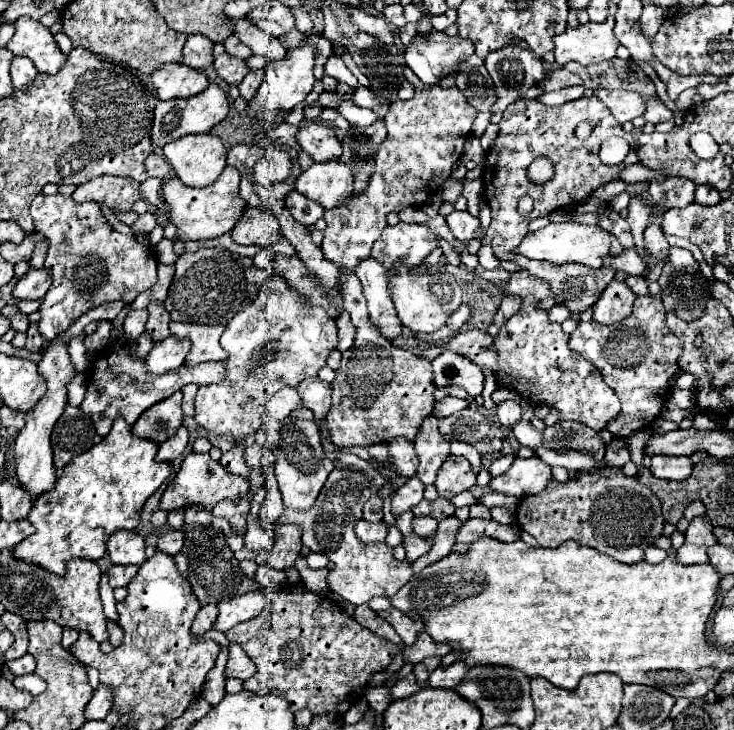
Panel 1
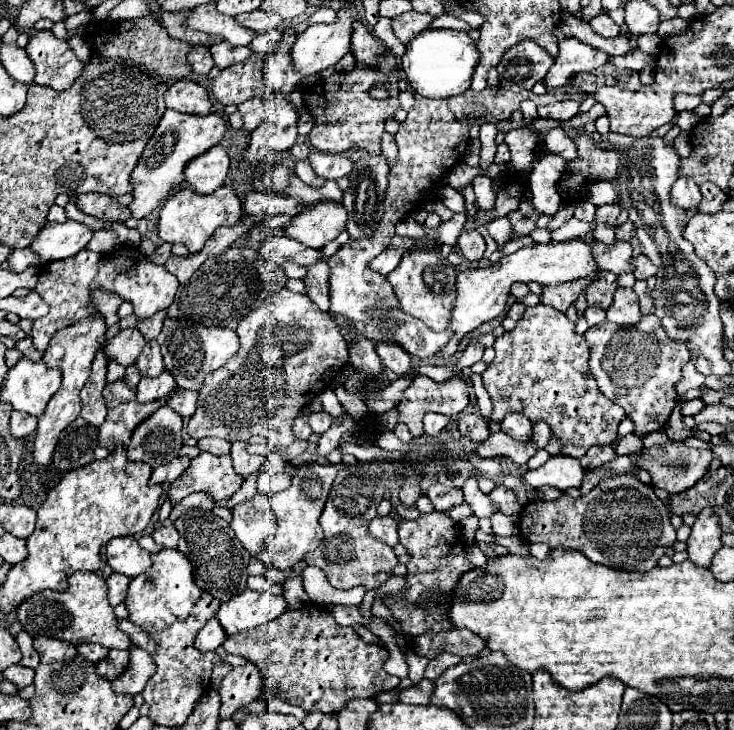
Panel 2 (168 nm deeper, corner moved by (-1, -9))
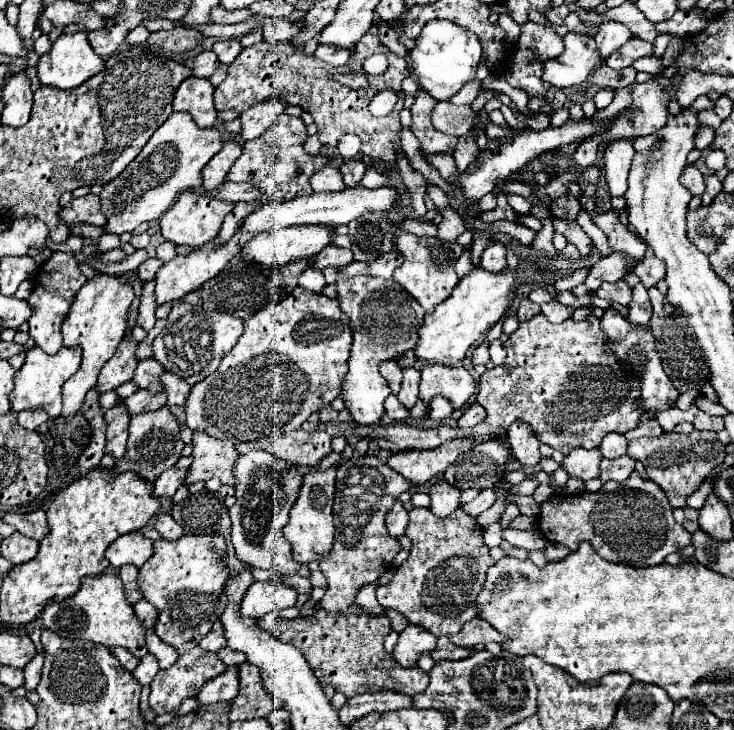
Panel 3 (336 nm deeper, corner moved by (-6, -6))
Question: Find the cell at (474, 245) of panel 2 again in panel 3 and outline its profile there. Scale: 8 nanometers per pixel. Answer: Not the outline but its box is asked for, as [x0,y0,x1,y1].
[481,242,507,272]

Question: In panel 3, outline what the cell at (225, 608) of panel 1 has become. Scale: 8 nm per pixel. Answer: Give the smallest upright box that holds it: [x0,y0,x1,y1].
[241,580,297,618]

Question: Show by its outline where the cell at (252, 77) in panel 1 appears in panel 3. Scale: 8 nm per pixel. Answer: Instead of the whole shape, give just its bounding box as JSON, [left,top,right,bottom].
[241,100,285,140]

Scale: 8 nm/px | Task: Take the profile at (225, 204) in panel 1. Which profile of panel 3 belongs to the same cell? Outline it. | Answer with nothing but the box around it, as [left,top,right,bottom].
[159,190,235,248]

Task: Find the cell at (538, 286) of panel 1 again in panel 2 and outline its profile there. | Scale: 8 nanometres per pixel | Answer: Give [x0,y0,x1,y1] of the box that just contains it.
[540,273,598,311]

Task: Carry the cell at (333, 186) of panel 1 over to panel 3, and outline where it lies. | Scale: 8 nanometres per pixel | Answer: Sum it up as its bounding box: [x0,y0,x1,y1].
[241,226,331,266]

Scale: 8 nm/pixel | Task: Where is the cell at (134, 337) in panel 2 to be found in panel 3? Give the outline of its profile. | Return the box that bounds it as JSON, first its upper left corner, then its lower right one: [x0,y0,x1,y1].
[97,336,137,394]

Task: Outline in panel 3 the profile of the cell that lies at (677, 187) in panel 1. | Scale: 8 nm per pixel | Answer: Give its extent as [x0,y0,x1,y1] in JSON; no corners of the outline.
[681,164,705,196]

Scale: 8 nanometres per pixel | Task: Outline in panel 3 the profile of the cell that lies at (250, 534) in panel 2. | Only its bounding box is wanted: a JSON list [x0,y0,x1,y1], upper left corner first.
[229,450,311,578]

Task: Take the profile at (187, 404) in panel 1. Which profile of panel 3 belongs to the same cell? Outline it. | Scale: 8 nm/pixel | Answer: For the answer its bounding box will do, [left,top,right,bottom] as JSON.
[159,372,191,406]

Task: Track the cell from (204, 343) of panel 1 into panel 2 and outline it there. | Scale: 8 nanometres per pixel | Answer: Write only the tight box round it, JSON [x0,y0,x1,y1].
[158,319,238,389]

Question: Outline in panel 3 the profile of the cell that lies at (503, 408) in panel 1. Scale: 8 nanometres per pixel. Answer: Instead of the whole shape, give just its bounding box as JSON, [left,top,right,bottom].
[507,422,541,466]

